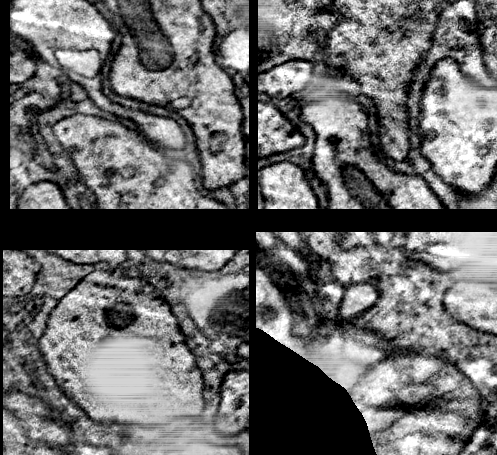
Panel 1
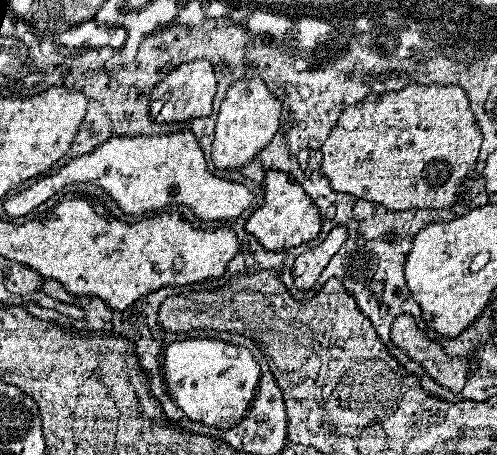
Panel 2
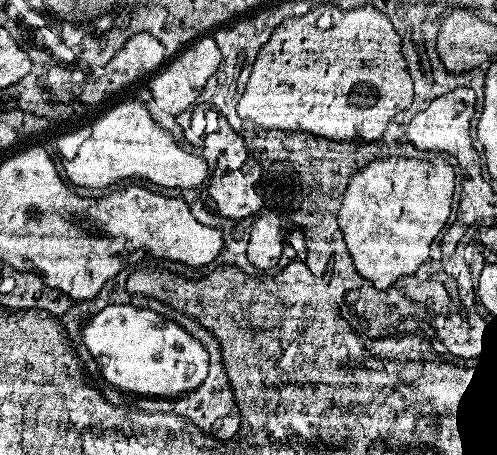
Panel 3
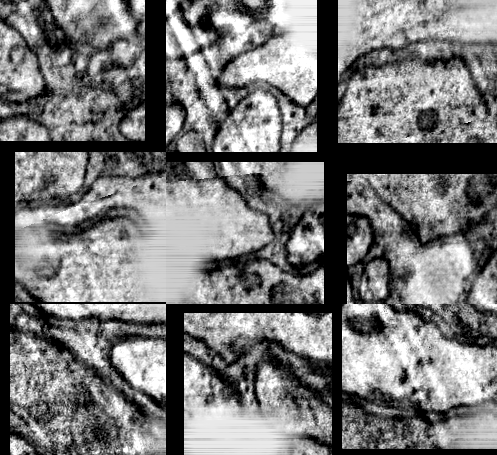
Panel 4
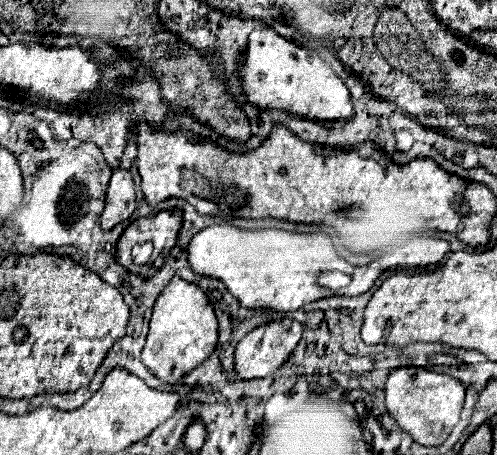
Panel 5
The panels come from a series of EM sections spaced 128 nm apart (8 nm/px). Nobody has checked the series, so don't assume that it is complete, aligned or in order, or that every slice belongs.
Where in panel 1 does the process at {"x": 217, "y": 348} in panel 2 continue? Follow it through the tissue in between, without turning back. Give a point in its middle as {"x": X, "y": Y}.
{"x": 458, "y": 118}

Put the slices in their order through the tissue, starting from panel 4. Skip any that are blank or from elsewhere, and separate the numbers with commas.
4, 5, 1, 3, 2

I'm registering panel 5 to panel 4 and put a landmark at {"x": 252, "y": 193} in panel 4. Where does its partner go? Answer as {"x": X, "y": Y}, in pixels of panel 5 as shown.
{"x": 215, "y": 276}

